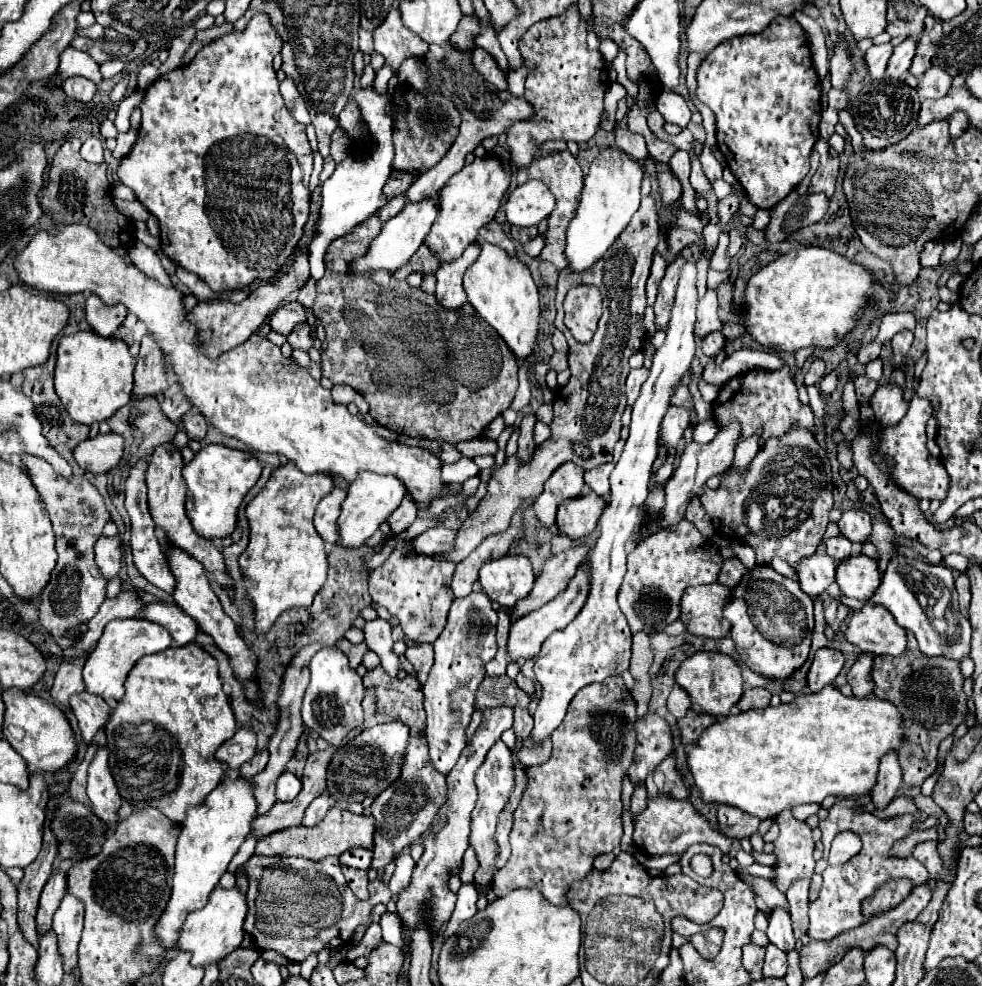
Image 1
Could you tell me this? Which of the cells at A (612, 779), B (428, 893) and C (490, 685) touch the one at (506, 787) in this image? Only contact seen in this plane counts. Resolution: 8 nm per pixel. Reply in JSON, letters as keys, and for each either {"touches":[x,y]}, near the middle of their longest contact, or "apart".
{"A":{"touches":[493,877]},"B":{"touches":[477,790]},"C":"apart"}

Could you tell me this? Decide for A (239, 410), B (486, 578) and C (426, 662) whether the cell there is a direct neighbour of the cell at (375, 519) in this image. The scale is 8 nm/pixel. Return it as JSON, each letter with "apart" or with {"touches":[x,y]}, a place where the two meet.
{"A":{"touches":[380,474]},"B":"apart","C":"apart"}

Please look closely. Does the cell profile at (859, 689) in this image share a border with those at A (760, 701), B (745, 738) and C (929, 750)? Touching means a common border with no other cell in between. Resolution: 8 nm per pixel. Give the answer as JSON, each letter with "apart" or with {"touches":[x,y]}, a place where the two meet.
{"A":"apart","B":{"touches":[861,697]},"C":{"touches":[872,676]}}

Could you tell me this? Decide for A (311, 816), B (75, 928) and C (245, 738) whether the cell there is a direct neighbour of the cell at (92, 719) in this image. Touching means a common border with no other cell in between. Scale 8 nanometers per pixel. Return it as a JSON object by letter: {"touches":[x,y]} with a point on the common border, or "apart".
{"A":"apart","B":"apart","C":"apart"}

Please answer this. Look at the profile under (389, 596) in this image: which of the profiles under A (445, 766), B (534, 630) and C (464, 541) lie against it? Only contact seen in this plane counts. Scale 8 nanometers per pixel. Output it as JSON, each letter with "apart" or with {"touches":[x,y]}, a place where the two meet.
{"A":{"touches":[445,621]},"B":"apart","C":{"touches":[443,559]}}

